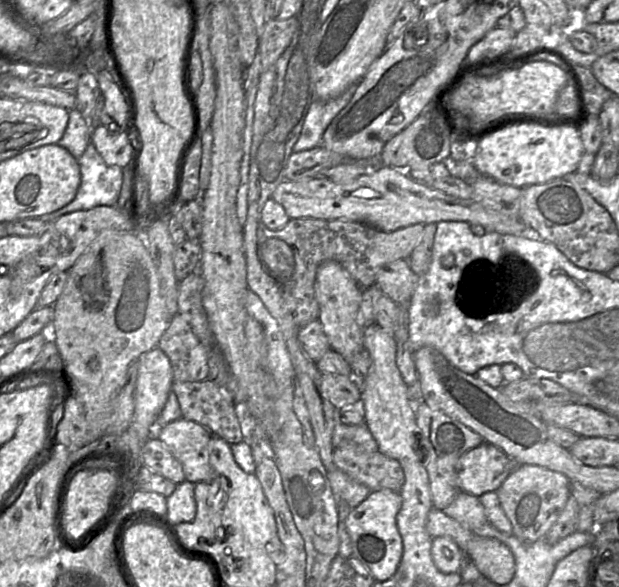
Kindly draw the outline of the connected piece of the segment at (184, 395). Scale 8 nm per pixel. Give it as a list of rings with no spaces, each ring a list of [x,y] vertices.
[[[175,381],[172,384],[182,417],[195,421],[206,427],[213,435],[219,436],[230,445],[242,442],[243,429],[238,418],[236,407],[229,395],[214,381]]]

